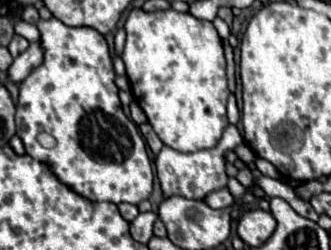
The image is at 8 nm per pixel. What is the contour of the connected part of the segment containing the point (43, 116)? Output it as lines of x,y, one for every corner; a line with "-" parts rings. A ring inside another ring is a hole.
54,16
50,20
40,19
38,30
40,46
44,50
44,62
24,82
20,82
16,104
16,126
26,154
46,164
62,184
88,200
106,200
112,204
138,204
146,200
152,192
154,182
152,164
138,126
122,112
118,86
114,84
116,72
106,38
90,26
66,26
-
40,130
56,138
56,148
42,148
38,144
36,134

